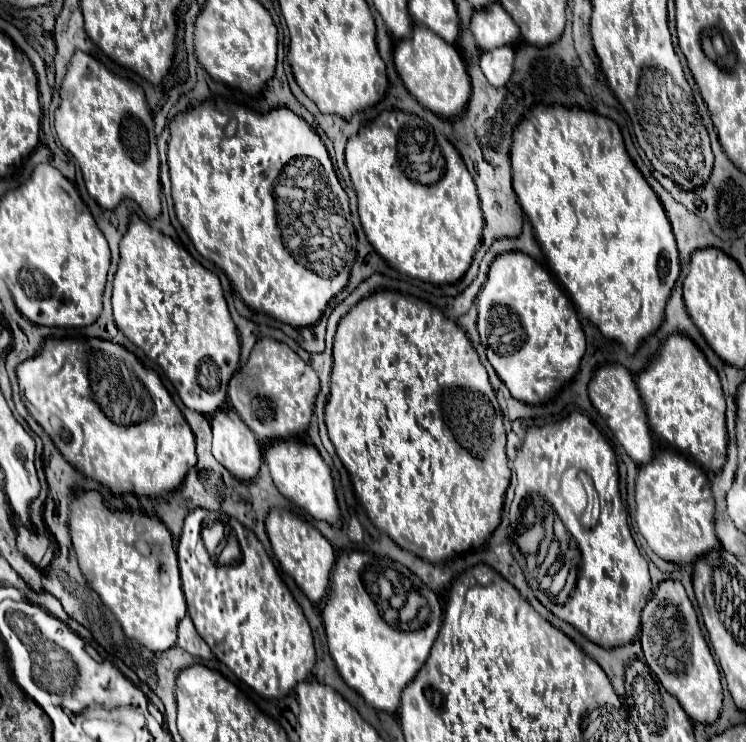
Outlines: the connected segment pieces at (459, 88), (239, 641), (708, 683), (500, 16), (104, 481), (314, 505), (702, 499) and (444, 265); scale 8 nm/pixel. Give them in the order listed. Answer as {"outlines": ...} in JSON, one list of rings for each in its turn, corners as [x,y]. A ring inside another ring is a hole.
{"outlines":[[[[414,25],[412,37],[396,43],[394,63],[406,89],[422,107],[430,109],[432,113],[444,119],[454,119],[464,113],[470,99],[470,77],[454,45],[448,45],[434,31]]],[[[206,509],[190,511],[178,543],[178,567],[188,615],[212,653],[238,679],[264,699],[280,699],[288,695],[298,681],[304,681],[314,667],[310,625],[262,543],[236,519],[230,519],[230,527],[238,537],[242,561],[230,567],[198,561],[196,543],[202,541],[200,531],[206,515]]],[[[662,581],[642,609],[640,643],[646,665],[656,675],[660,685],[678,699],[686,715],[698,723],[714,723],[722,711],[720,673],[698,625],[696,611],[680,581]]],[[[492,3],[472,15],[470,31],[476,37],[476,45],[482,51],[512,45],[520,37],[520,27],[512,23],[512,17],[500,7],[500,3]]],[[[48,339],[36,359],[20,363],[16,375],[26,409],[50,435],[64,459],[88,479],[108,487],[112,495],[132,493],[138,497],[162,497],[176,491],[188,469],[196,465],[192,429],[156,373],[146,381],[148,395],[154,403],[152,415],[132,425],[108,421],[92,399],[84,341]],[[60,427],[68,433],[68,439],[60,437]]],[[[282,439],[282,441],[276,441],[272,447],[268,447],[264,459],[270,469],[274,485],[286,499],[290,499],[294,505],[302,507],[304,511],[308,511],[314,519],[326,521],[332,527],[342,525],[342,515],[340,515],[340,507],[336,501],[330,467],[320,457],[320,453],[314,445],[308,445],[308,443],[302,443],[296,439]]],[[[664,453],[644,465],[636,477],[636,525],[648,547],[664,561],[690,565],[712,551],[718,545],[714,531],[714,499],[710,495],[710,485],[702,469],[678,453]]],[[[396,109],[382,111],[372,123],[360,129],[360,135],[348,139],[346,167],[358,195],[358,213],[364,233],[390,267],[432,285],[450,285],[464,277],[482,243],[484,215],[472,175],[464,167],[458,151],[440,131],[418,115]]]]}

